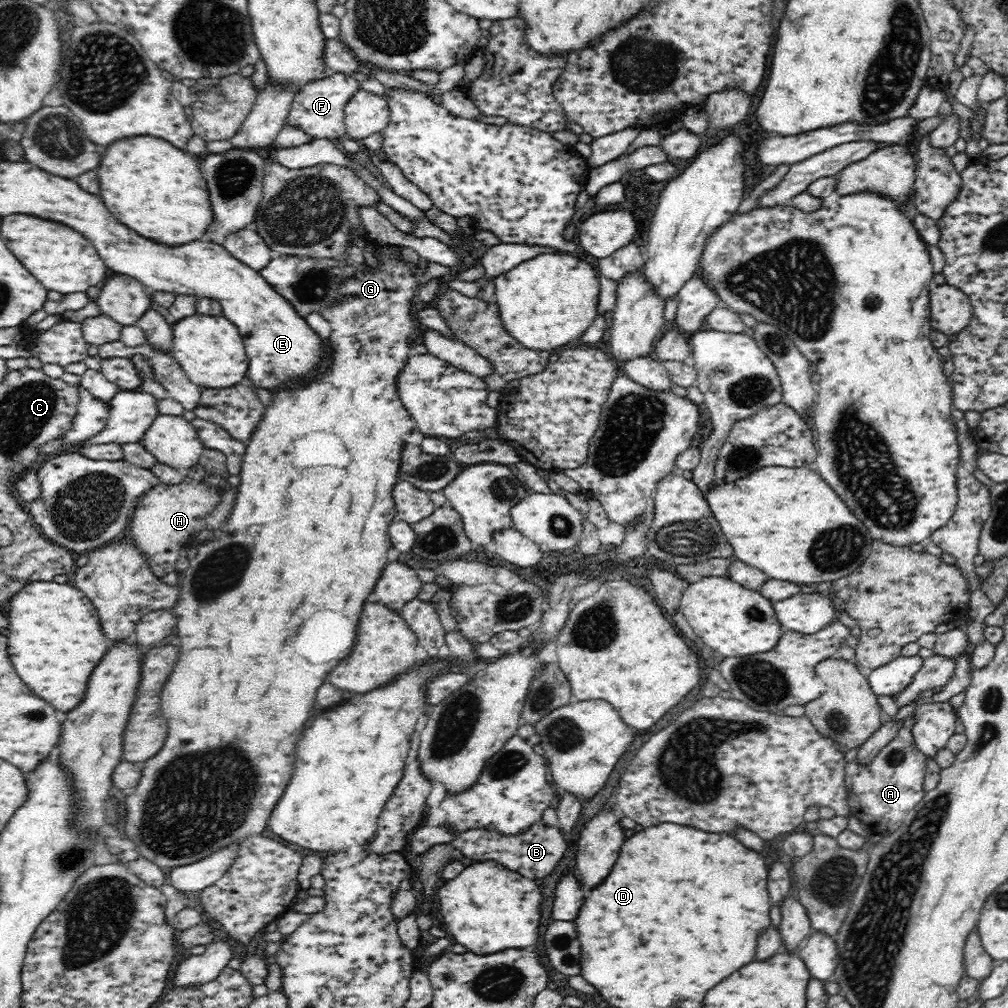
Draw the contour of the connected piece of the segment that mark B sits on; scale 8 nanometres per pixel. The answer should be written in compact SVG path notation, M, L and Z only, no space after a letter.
M542 822L533 824L527 831L518 836L500 835L496 831L486 829L472 829L456 835L448 845L460 849L463 856L474 862L494 861L504 867L529 878L543 878L548 876L566 852L564 833L557 827L546 827Z

